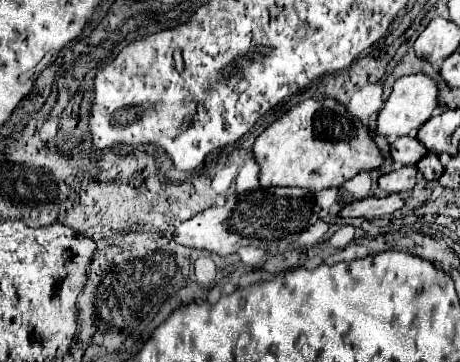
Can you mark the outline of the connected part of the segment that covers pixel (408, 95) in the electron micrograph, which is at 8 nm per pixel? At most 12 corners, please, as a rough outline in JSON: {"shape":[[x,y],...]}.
{"shape":[[427,75],[399,77],[377,117],[377,133],[415,137],[437,107]]}

